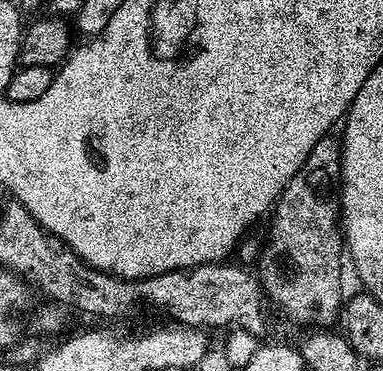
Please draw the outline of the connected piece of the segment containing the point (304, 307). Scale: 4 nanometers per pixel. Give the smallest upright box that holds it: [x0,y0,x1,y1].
[256,137,344,329]

